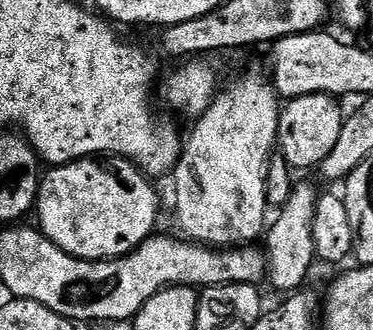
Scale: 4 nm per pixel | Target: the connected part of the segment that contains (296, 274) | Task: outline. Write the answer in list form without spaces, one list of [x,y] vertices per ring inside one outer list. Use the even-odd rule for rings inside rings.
[[[296,183],[289,194],[289,202],[278,209],[279,216],[266,229],[265,251],[267,254],[267,280],[282,294],[291,294],[302,289],[311,272],[311,267],[317,264],[315,243],[313,242],[313,218],[317,218],[317,202],[321,192],[311,184]]]

